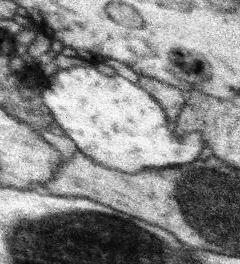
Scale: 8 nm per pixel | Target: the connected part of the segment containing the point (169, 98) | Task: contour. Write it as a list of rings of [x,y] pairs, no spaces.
[[[138,76],[138,87],[150,94],[152,99],[162,106],[166,112],[167,122],[171,126],[178,119],[182,108],[187,102],[187,95],[185,92],[180,91],[177,87],[170,84],[160,82],[160,80]]]

